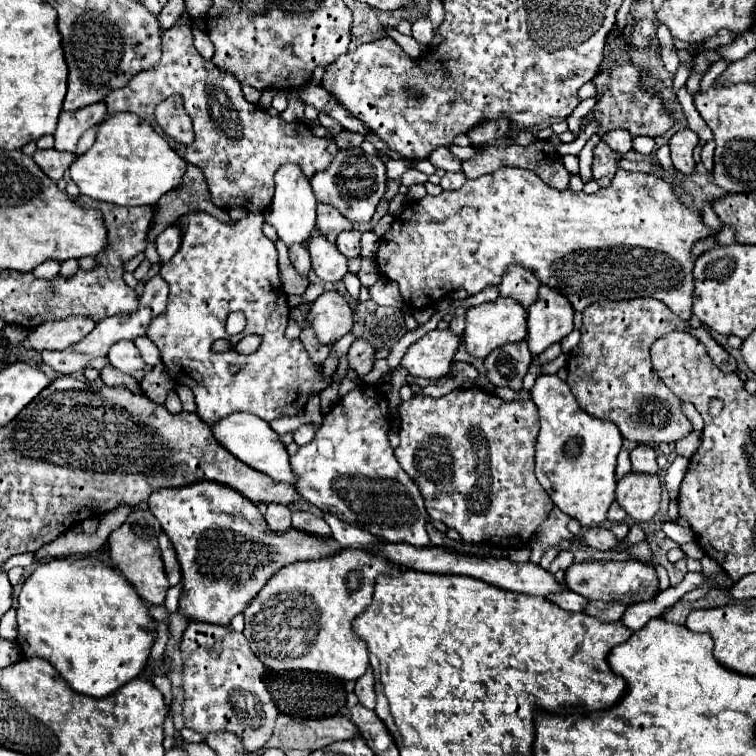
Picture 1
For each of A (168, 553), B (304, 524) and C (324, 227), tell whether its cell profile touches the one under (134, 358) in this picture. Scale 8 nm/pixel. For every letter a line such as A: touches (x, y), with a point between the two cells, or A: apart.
A: apart
B: apart
C: apart

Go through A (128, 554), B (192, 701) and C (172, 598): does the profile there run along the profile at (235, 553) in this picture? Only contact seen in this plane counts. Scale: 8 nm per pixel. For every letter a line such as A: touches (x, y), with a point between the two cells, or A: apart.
A: touches (156, 519)
B: touches (209, 622)
C: touches (180, 596)

